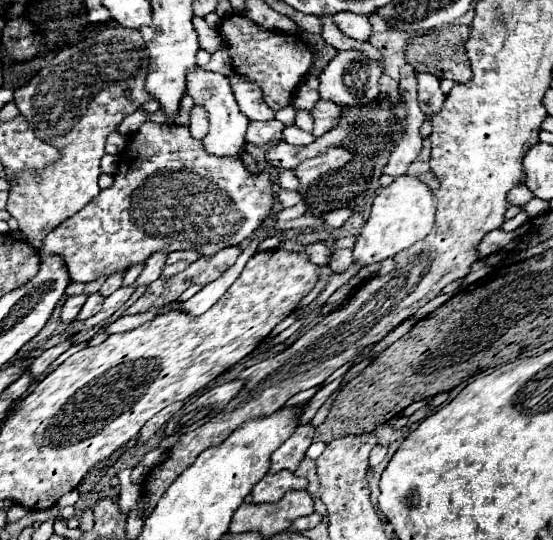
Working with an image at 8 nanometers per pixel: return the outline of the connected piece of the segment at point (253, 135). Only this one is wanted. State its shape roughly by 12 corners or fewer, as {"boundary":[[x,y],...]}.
{"boundary":[[250,122],[246,140],[266,146],[282,138],[282,122]]}

